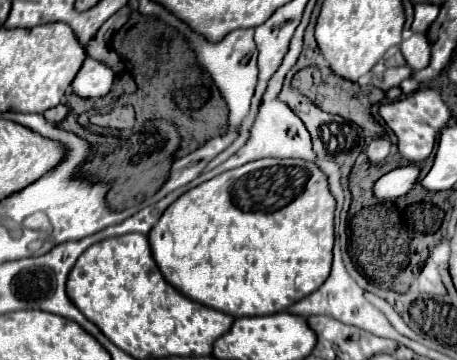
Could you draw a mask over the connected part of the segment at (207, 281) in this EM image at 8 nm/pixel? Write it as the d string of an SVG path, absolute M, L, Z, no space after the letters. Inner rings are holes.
M257 159L257 161L251 161L237 169L231 169L227 173L221 173L221 175L193 187L191 191L183 193L177 201L173 201L163 211L159 221L149 231L147 239L149 239L151 255L153 255L159 271L163 273L165 281L171 283L179 293L187 295L189 299L193 299L205 307L213 307L217 311L229 313L231 317L271 315L271 313L285 311L291 303L297 303L299 299L303 299L311 291L317 291L317 287L325 283L325 279L331 271L331 259L333 259L333 253L331 253L333 251L333 213L335 213L335 199L329 193L325 173L315 163L303 161L303 159Z

